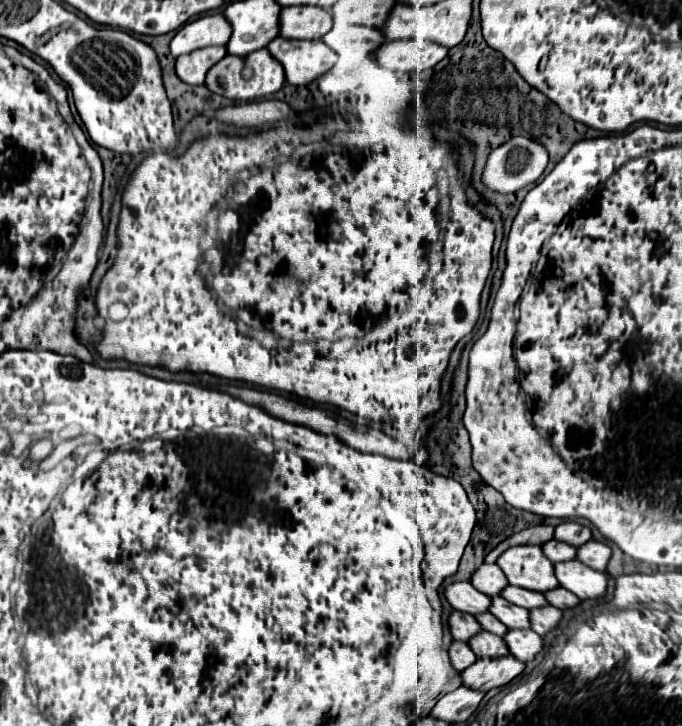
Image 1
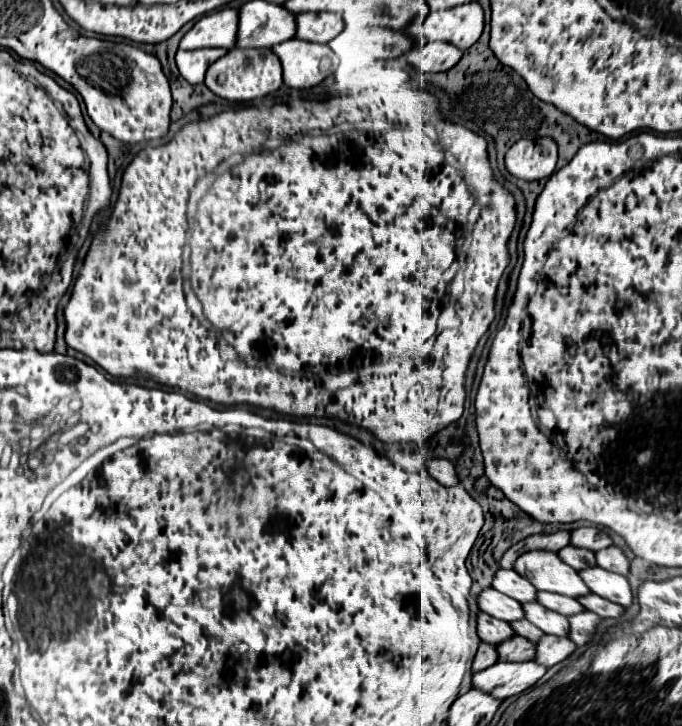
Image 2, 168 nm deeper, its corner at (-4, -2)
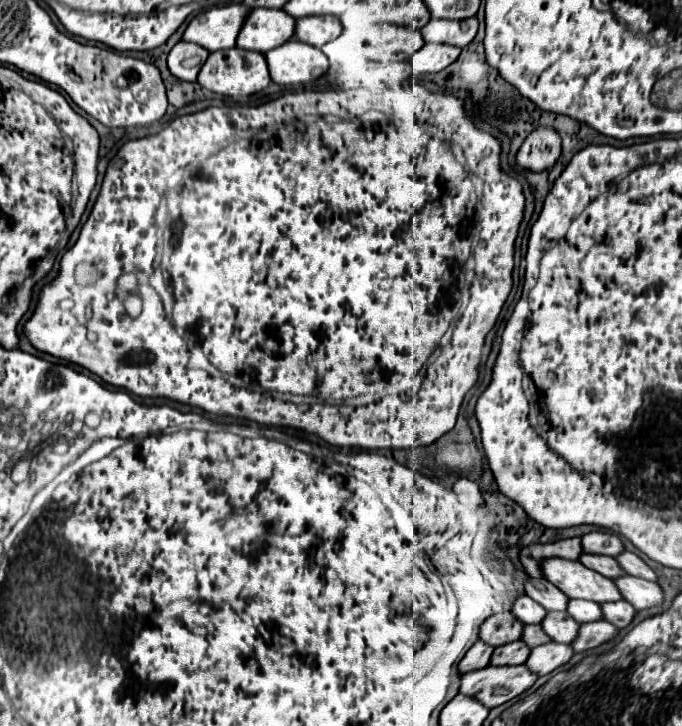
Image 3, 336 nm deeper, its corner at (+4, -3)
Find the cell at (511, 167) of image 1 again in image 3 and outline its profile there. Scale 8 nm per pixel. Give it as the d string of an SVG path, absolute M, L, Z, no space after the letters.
M537 128L527 136L521 150L517 152L517 162L533 172L543 172L553 168L559 156L561 156L559 134L553 128Z

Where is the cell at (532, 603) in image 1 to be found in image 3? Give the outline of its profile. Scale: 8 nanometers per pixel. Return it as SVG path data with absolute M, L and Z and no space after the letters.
M569 600L569 614L571 614L579 624L603 620L601 606L595 604L595 602L587 602L587 600Z

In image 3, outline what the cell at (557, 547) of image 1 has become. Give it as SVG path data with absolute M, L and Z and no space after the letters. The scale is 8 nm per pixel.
M583 554L581 556L581 564L597 570L599 574L607 576L607 578L615 578L615 576L623 576L623 568L619 568L619 562L613 560L611 556L597 556L597 554Z

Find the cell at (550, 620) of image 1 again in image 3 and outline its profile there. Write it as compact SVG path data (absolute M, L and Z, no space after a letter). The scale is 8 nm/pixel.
M607 620L581 624L581 630L579 630L579 634L571 646L575 652L585 652L585 650L597 648L597 646L613 640L617 636L617 632L619 630L615 626L611 626Z

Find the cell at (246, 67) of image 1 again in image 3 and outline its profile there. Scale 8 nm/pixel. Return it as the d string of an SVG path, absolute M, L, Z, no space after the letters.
M231 48L231 50L211 52L199 72L197 82L203 88L223 94L223 96L249 96L249 94L255 94L255 92L267 88L271 78L269 78L269 70L267 70L267 62L265 62L263 54L251 52L251 50L241 50L241 48Z

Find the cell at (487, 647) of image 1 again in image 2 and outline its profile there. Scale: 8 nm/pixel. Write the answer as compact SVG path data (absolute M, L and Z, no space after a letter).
M513 635L513 639L505 639L497 645L497 653L501 661L531 661L535 657L535 643Z

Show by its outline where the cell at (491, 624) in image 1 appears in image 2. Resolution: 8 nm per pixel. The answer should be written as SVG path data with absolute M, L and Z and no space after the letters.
M519 619L519 621L511 623L511 627L513 627L513 631L515 631L517 635L521 635L521 637L525 637L525 639L531 639L531 641L539 641L539 635L543 635L543 631L535 629L527 619Z

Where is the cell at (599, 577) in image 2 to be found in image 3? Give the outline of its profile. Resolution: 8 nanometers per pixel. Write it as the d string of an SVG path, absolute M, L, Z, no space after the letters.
M621 576L615 580L619 592L627 602L631 602L637 610L647 610L663 604L663 590L657 582L649 582L635 576Z

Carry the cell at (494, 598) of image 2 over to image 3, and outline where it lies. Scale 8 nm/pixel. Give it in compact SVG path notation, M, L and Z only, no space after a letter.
M519 596L513 604L513 614L523 622L523 624L541 624L543 616L547 616L547 610L531 600L529 596Z

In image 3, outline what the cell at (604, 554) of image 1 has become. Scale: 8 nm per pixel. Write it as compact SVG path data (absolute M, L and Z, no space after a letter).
M623 552L619 556L615 556L615 560L619 560L619 564L623 566L623 570L629 576L637 576L637 578L645 578L645 580L657 580L657 574L651 566L647 566L637 554L633 552Z

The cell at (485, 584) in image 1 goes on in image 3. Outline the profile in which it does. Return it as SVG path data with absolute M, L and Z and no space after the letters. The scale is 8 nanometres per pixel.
M527 580L525 592L547 610L567 610L569 598L563 596L563 592L559 592L559 588L555 588L549 580Z

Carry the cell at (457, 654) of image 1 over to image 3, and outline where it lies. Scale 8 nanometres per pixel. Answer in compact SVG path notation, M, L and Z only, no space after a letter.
M477 642L473 644L467 654L463 656L463 660L459 662L459 672L465 674L465 672L473 672L473 670L481 670L485 666L489 666L489 660L491 660L491 654L493 654L493 648L485 642Z

